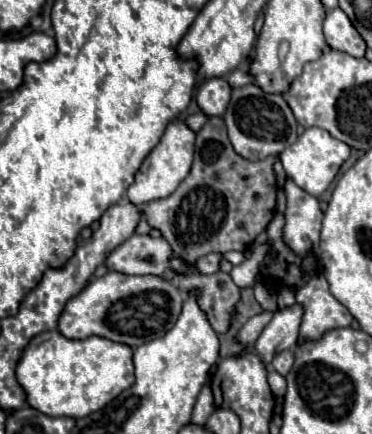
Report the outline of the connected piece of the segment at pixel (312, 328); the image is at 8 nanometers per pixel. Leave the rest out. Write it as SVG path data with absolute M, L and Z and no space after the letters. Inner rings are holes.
M317 274L299 292L297 302L303 306L303 322L299 342L317 340L333 328L343 328L353 322L351 312L329 292L325 276Z

